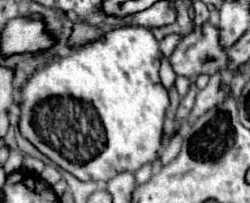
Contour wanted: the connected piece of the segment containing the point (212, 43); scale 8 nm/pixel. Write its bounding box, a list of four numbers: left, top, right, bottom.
[168,24,228,96]

